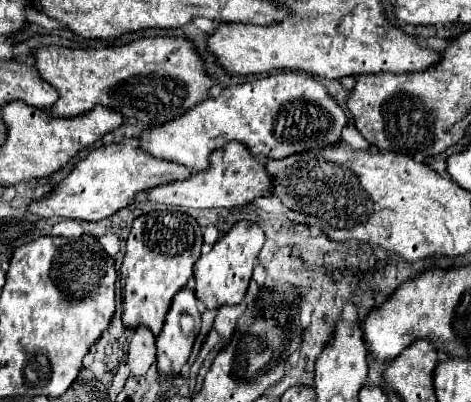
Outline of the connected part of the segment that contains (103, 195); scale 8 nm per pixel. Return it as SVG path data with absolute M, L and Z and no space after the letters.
M131 141L127 143L111 143L101 145L87 153L77 165L71 169L71 173L55 185L43 199L37 203L29 203L29 211L37 217L69 217L79 221L101 221L119 209L123 209L131 197L139 191L147 191L153 185L169 183L169 181L181 181L191 173L191 169L155 159L147 151L135 147Z

